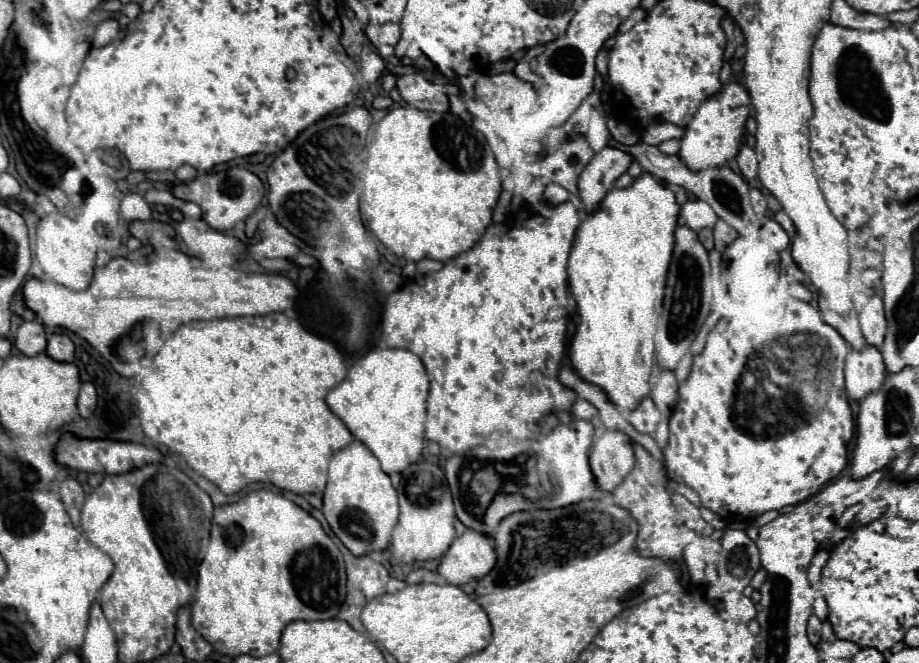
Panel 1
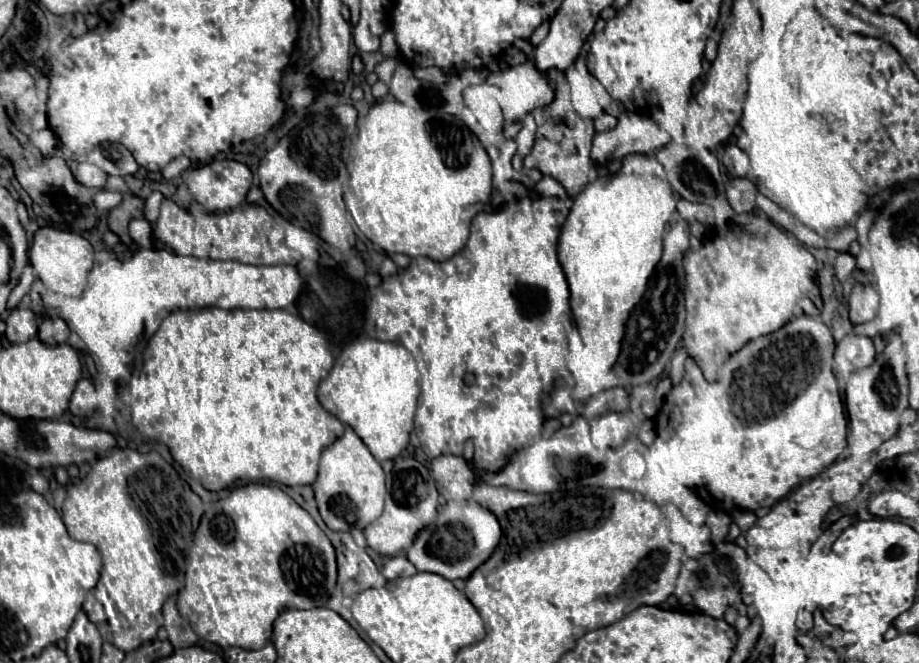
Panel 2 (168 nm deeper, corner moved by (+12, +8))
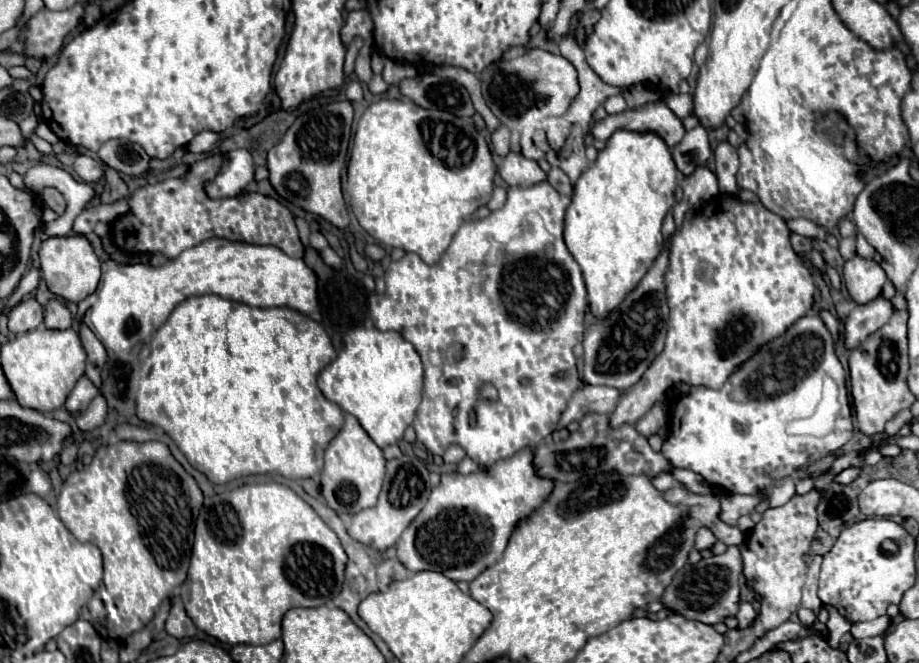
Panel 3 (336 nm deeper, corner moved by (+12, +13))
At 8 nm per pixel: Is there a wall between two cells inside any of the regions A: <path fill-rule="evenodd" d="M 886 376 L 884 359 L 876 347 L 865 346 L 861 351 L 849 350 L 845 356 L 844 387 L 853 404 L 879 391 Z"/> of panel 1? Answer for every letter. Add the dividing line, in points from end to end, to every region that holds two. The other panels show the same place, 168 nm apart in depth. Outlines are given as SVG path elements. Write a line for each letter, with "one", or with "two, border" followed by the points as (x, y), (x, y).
A: one

